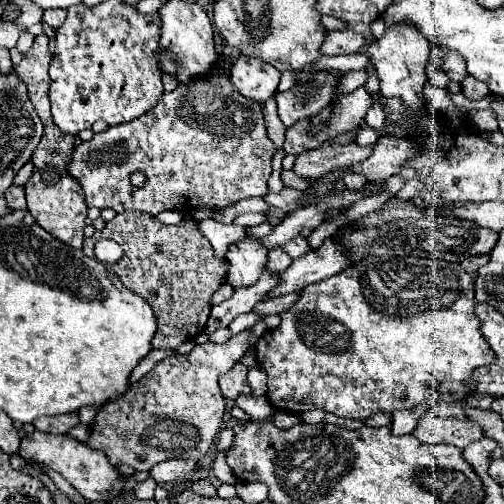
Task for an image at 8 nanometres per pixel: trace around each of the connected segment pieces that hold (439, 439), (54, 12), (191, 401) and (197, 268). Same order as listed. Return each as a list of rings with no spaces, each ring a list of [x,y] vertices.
[[[439,403],[439,407],[431,407],[421,417],[419,427],[413,431],[413,435],[429,445],[451,443],[451,445],[463,449],[469,443],[479,441],[483,437],[483,429],[477,423],[471,423],[463,415],[463,409],[459,405]]]
[[[51,9],[51,11],[45,11],[43,13],[43,23],[47,23],[49,27],[59,27],[63,21],[65,21],[65,15],[67,11],[65,9]]]
[[[247,329],[227,343],[203,343],[195,345],[187,355],[163,359],[139,383],[133,383],[125,395],[99,409],[87,445],[103,451],[111,465],[129,465],[137,471],[149,471],[155,463],[167,459],[203,461],[225,411],[225,399],[221,397],[217,379],[229,371],[255,341],[257,337]]]
[[[127,211],[115,215],[103,231],[95,231],[91,239],[85,239],[85,245],[95,245],[99,239],[113,239],[121,245],[123,257],[113,265],[107,263],[107,271],[117,275],[127,289],[141,295],[157,315],[157,331],[151,341],[153,349],[177,349],[183,341],[195,339],[205,329],[211,295],[223,285],[227,263],[215,259],[213,247],[195,223],[181,221],[179,225],[165,225],[151,215]]]

